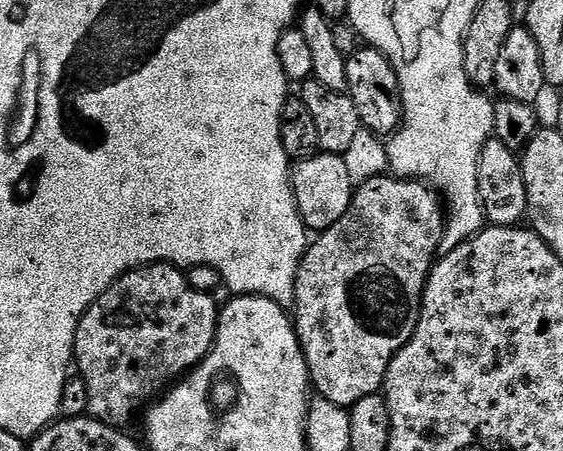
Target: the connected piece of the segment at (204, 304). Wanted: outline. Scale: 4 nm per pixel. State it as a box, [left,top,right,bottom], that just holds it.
[73,260,219,424]

